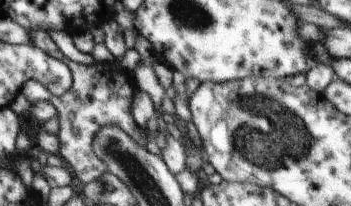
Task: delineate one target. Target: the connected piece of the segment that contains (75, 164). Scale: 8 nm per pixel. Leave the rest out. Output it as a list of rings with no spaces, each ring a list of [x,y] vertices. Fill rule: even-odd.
[[[29,30],[29,34],[30,44],[44,50],[50,57],[66,63],[73,75],[71,88],[60,97],[49,92],[40,82],[26,84],[22,95],[32,105],[37,101],[48,100],[57,111],[60,125],[57,133],[59,139],[58,153],[74,176],[78,177],[82,183],[87,184],[100,180],[106,172],[109,172],[109,167],[105,164],[105,161],[102,161],[102,158],[99,158],[93,149],[93,141],[96,139],[97,133],[106,126],[119,127],[136,144],[146,148],[146,139],[151,135],[137,124],[133,113],[128,111],[128,103],[132,103],[134,87],[132,85],[128,87],[127,75],[124,75],[125,69],[115,69],[111,62],[104,63],[104,69],[96,67],[96,63],[92,65],[74,63],[60,52],[48,32]],[[112,75],[114,75],[114,83],[112,83]]]

